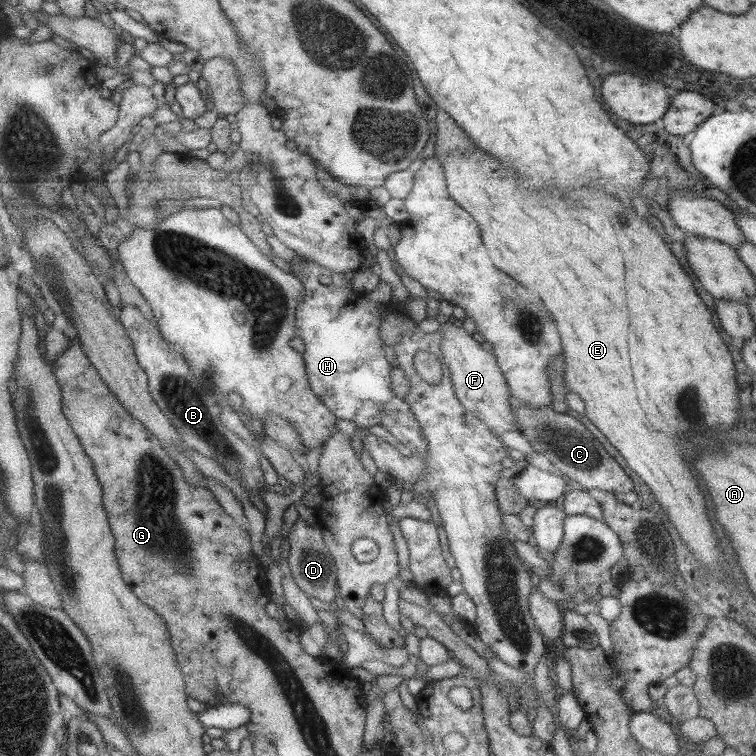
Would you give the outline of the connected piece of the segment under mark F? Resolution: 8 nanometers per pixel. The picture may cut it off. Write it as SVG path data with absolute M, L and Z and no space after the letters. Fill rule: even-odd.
M448 319L441 327L441 345L443 363L449 370L452 389L461 406L483 423L495 437L507 431L518 429L514 419L514 408L510 405L508 384L501 375L493 353L481 349L465 330L456 328L452 319Z

